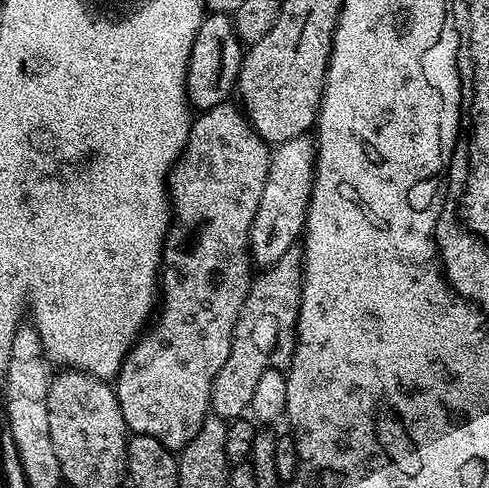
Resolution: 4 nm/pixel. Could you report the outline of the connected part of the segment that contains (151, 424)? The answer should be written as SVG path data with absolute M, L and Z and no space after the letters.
M231 101L218 104L214 108L203 111L199 115L200 119L197 122L195 119L191 123L188 131L188 143L184 146L184 153L180 155L180 161L173 166L170 175L170 201L174 217L168 237L164 242L162 301L159 303L158 313L155 315L150 329L140 336L131 353L125 358L120 373L114 382L116 399L122 408L122 416L129 431L133 435L145 434L146 436L154 436L154 440L158 440L166 449L173 452L179 452L184 449L184 446L190 444L190 440L194 440L194 436L198 436L205 418L209 417L212 404L212 385L218 376L218 372L222 372L222 364L226 364L226 360L230 356L232 351L232 334L236 331L236 325L240 323L240 313L248 295L248 287L254 281L254 273L252 274L254 263L250 249L252 225L254 224L254 216L258 212L258 200L262 200L264 189L266 188L270 146L269 143L261 138L259 130L246 117L245 111L239 105L236 105L237 107L232 105Z

